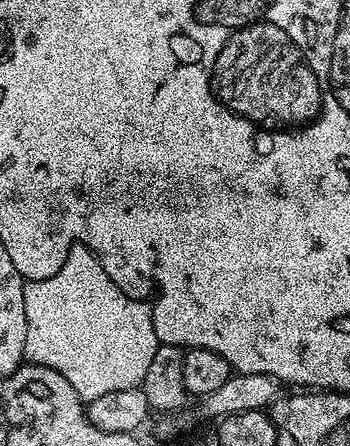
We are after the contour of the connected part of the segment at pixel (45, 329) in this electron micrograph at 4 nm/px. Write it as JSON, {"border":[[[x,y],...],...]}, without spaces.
{"border":[[[72,245],[63,267],[42,281],[30,281],[25,286],[27,343],[25,356],[32,364],[45,365],[59,371],[82,399],[107,395],[107,391],[135,389],[147,375],[147,367],[155,359],[159,344],[155,335],[153,310],[145,299],[128,297],[107,275],[101,261],[86,245]]]}

